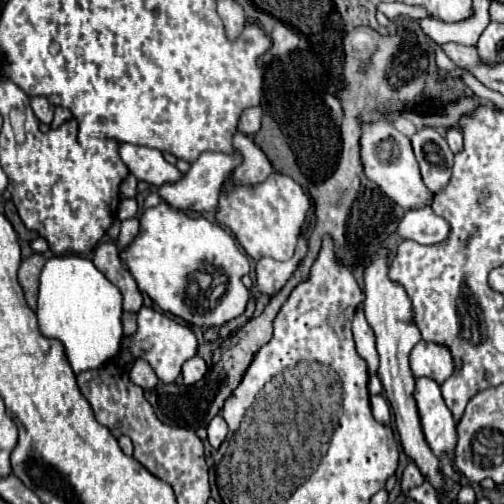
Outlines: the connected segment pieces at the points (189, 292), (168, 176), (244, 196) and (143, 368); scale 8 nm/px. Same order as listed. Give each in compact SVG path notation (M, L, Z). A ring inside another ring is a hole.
M167 203L143 211L141 231L119 255L137 281L141 293L147 293L165 313L173 313L191 325L221 327L239 317L249 301L249 289L241 283L241 277L249 273L249 261L235 239L217 223L211 223L205 217L193 219L185 213L179 213L179 209L171 209Z
M123 143L119 147L119 155L123 163L129 167L129 171L139 179L149 185L167 185L167 181L179 181L183 173L165 161L165 157L157 149L141 147L141 145L131 145Z
M273 172L265 183L259 183L255 187L233 187L229 191L223 191L219 197L217 219L219 223L227 225L233 235L237 235L239 245L255 261L261 257L283 261L293 257L309 205L309 197L291 177Z
M135 359L129 373L131 373L131 381L133 381L135 385L139 385L139 387L143 387L143 389L149 389L149 391L155 389L155 385L159 383L155 371L153 371L153 369L147 365L147 361L143 361L143 359Z

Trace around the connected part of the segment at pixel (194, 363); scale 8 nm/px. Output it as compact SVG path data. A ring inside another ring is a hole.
M193 357L189 361L183 363L183 383L185 385L193 385L195 381L199 381L203 375L207 373L207 365L201 357Z

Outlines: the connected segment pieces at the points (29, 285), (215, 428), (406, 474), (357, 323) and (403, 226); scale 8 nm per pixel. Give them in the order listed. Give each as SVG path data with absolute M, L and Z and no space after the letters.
M33 253L19 267L19 283L21 283L23 291L25 291L25 297L27 297L29 307L33 307L33 309L35 309L35 303L37 303L39 275L41 275L43 265L45 265L45 257L39 255L39 253Z
M217 415L217 417L211 419L211 423L207 425L207 435L209 435L209 443L215 449L219 449L219 445L227 437L227 423L225 423L225 419L221 415Z
M409 463L403 471L403 477L401 477L401 491L407 493L409 489L413 489L415 485L421 485L425 481L425 477L421 475L421 471L417 469L415 463Z
M357 309L355 319L353 319L353 337L357 343L359 355L367 361L369 365L369 375L377 373L377 351L375 351L375 335L373 329L369 327L363 309Z
M431 207L411 209L399 219L397 233L403 239L413 239L421 245L431 245L431 243L439 243L447 237L449 225L445 219L437 217L431 211Z

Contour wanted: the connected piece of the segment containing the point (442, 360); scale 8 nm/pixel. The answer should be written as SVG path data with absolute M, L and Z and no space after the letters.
M423 339L413 347L409 363L415 379L431 377L439 385L447 381L447 377L451 377L451 373L455 371L455 361L451 357L451 351L445 345Z

